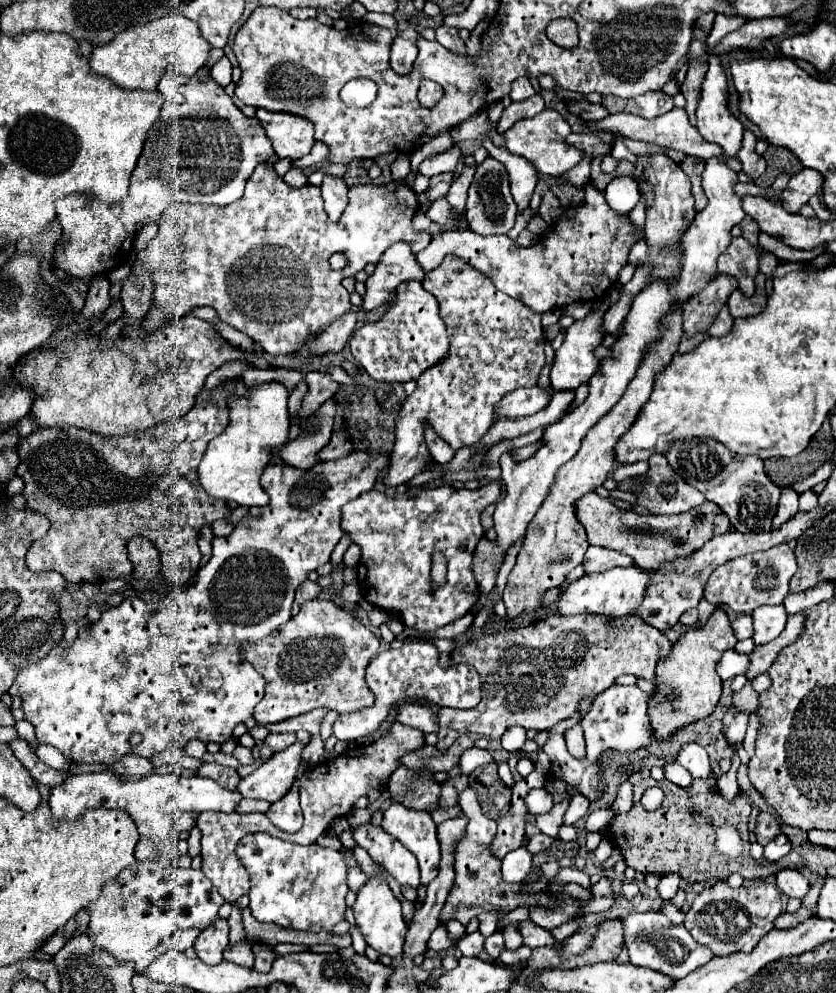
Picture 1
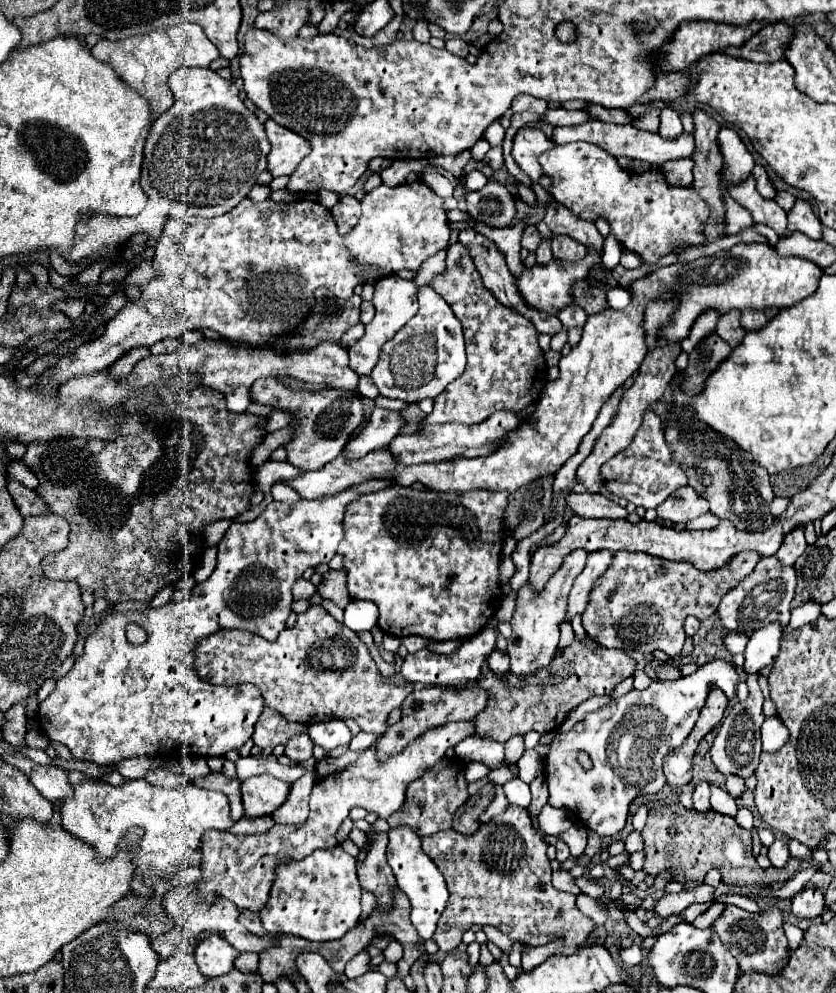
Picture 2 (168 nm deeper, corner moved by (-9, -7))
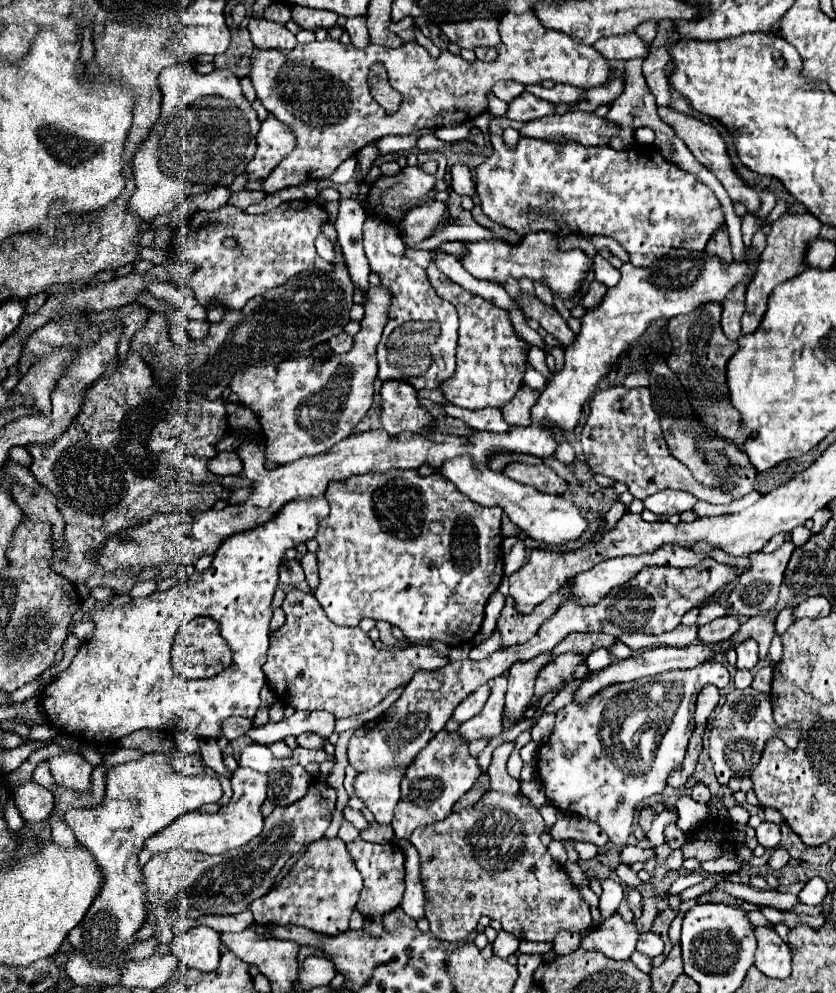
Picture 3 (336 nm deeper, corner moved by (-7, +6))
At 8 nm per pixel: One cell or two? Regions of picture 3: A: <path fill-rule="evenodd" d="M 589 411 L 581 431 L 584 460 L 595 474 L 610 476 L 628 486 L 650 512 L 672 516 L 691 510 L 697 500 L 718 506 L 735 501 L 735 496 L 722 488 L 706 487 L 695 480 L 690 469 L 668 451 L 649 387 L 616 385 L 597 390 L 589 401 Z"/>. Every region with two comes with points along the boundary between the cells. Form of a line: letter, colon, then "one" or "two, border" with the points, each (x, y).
A: two, border (697, 499), (687, 491), (663, 489), (652, 493), (643, 501)

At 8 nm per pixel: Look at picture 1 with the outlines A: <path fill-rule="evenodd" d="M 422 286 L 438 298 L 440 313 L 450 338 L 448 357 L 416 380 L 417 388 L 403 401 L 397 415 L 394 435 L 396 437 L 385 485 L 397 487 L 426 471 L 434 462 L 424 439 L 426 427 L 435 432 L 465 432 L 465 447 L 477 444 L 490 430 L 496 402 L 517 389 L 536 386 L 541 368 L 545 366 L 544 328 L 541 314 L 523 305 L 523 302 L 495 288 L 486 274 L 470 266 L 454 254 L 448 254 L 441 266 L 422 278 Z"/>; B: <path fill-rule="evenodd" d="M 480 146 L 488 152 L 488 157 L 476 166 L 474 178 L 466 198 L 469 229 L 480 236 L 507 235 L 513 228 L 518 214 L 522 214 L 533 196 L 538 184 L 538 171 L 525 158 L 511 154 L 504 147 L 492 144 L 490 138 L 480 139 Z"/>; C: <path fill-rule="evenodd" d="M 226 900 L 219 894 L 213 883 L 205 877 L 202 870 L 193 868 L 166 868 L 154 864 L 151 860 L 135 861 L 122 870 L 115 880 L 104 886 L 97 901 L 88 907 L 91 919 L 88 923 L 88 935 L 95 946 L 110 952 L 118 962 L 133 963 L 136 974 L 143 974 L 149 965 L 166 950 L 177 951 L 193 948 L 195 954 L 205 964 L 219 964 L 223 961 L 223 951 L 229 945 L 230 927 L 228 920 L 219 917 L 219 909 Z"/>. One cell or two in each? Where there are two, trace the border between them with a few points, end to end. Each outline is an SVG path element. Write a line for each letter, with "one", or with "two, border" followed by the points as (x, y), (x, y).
A: one
B: two, border (489, 156), (494, 157), (506, 170), (509, 190), (516, 206), (517, 214)
C: two, border (220, 917), (208, 925), (195, 938), (192, 947)

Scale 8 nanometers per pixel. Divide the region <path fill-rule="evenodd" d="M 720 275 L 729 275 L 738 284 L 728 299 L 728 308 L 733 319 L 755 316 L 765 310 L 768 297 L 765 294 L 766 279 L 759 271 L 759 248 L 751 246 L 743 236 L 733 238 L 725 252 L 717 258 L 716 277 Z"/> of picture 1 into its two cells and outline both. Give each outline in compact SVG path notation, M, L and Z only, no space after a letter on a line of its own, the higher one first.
M743 237L733 238L728 248L717 258L716 277L729 275L735 278L745 298L755 292L755 280L761 276L759 271L759 248L751 246Z
M759 276L755 280L755 292L751 298L745 298L738 289L731 293L728 299L728 308L733 319L755 316L767 307L768 297L765 294L766 279Z

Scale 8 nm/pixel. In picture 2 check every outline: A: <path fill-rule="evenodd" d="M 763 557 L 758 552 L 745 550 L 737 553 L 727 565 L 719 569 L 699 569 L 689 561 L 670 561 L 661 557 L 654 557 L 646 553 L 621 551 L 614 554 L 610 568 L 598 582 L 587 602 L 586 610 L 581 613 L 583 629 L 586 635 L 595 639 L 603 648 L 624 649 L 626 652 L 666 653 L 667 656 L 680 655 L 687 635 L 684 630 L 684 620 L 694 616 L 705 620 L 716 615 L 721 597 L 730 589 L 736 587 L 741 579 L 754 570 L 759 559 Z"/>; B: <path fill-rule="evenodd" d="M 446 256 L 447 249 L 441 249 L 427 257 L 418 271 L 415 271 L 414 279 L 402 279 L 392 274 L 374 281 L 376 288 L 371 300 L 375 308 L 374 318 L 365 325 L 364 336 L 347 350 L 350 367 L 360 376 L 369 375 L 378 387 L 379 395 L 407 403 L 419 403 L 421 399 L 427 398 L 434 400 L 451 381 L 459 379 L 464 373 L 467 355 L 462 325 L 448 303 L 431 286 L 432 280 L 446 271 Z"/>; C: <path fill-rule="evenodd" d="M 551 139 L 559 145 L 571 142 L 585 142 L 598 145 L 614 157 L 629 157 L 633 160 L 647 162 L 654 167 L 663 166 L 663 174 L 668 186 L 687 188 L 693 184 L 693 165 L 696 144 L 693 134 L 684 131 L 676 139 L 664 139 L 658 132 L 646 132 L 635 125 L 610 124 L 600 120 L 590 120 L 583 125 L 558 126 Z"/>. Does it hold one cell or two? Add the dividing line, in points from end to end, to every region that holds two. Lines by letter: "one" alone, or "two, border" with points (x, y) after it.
A: one
B: two, border (430, 286), (424, 286), (417, 293), (418, 309), (380, 348), (377, 360), (369, 374)
C: two, border (691, 158), (678, 157), (667, 160), (662, 165)

